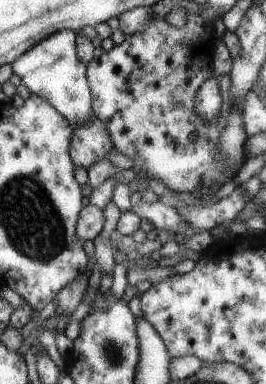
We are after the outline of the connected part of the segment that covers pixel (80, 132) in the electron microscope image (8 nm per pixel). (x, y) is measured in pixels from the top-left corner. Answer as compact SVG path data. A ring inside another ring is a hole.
M91 113L85 126L74 128L69 154L75 167L83 166L88 169L93 164L105 160L113 148L109 130L95 114Z

